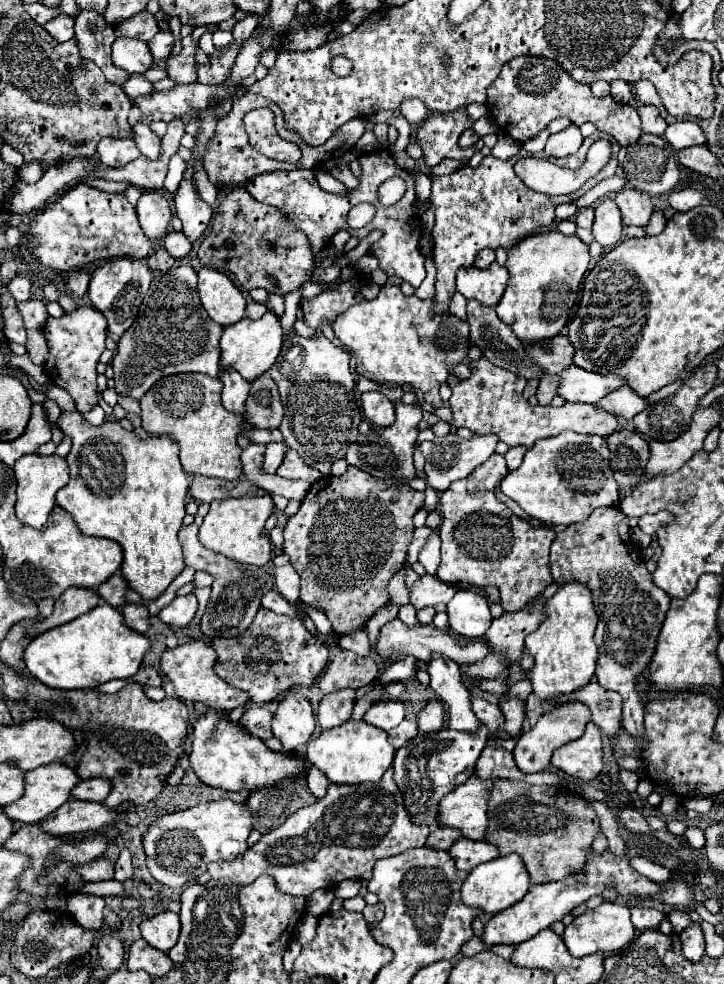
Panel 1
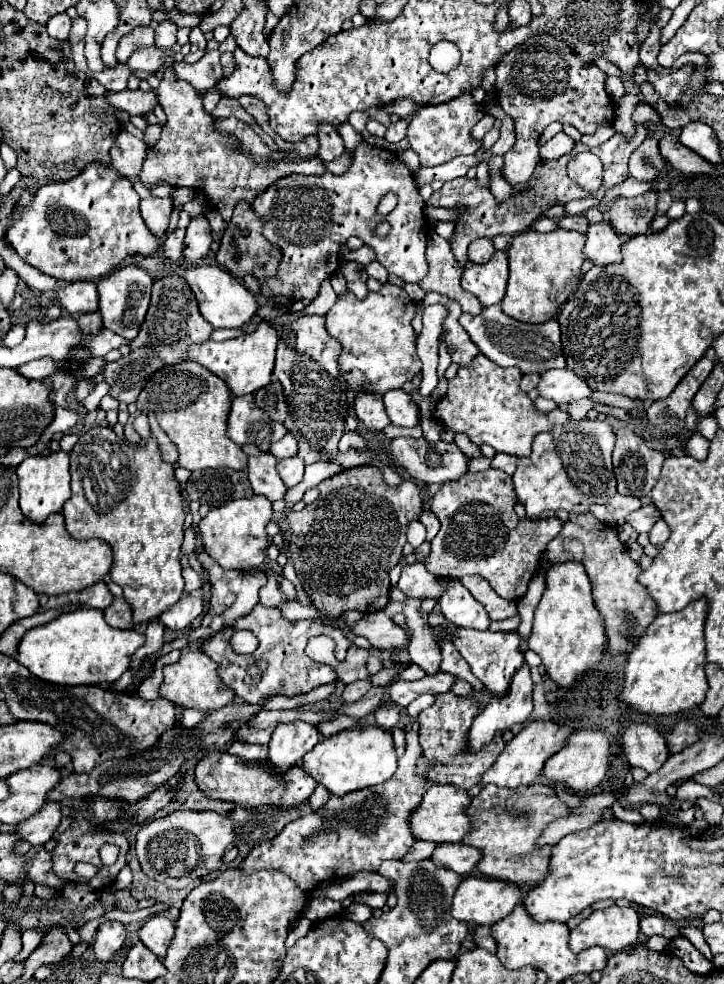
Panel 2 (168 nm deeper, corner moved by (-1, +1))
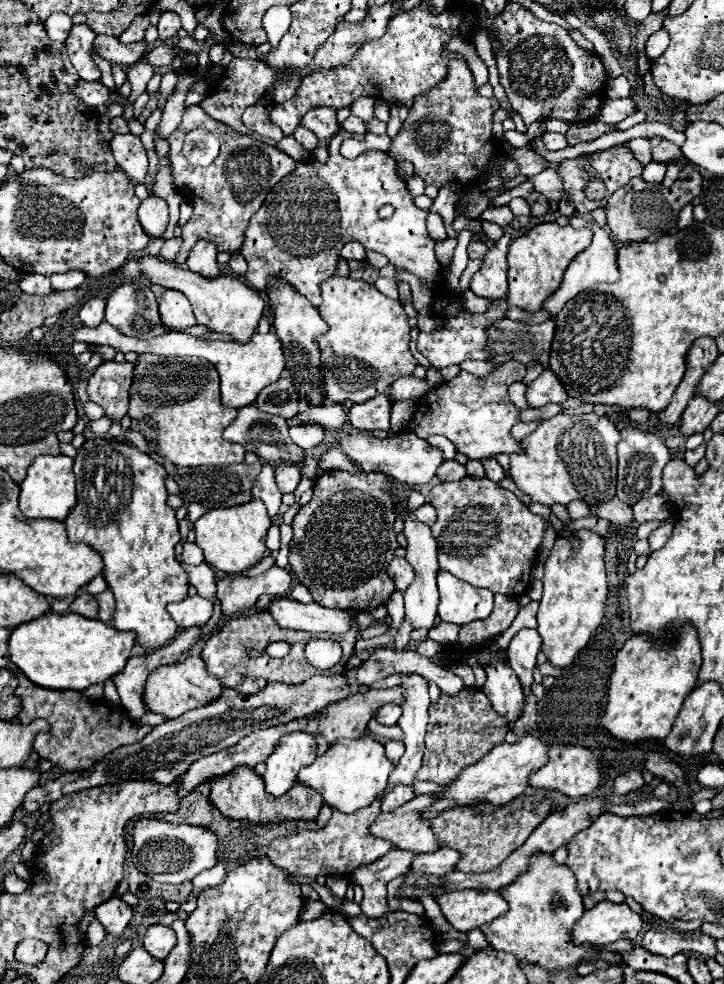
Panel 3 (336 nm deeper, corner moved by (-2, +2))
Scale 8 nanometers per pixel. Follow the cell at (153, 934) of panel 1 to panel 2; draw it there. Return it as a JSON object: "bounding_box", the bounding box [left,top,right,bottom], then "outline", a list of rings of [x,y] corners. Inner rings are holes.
{"bounding_box":[139,913,175,959],"outline":[[[157,913],[149,917],[147,923],[139,929],[139,937],[157,957],[163,959],[167,953],[167,947],[175,937],[175,923],[167,919],[163,913]]]}

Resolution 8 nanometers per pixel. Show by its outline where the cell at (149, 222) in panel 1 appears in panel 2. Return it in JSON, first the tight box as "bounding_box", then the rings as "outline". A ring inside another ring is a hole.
{"bounding_box":[141,197,173,237],"outline":[[[149,197],[141,201],[141,217],[149,231],[155,237],[163,237],[167,227],[169,227],[169,215],[173,207],[169,199],[159,199],[159,197]]]}

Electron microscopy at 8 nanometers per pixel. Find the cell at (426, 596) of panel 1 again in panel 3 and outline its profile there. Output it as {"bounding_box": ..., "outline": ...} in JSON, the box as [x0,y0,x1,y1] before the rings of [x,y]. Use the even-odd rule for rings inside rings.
{"bounding_box":[388,556,414,592],"outline":[[[396,556],[388,564],[388,576],[394,580],[396,590],[400,590],[400,592],[404,592],[408,588],[408,584],[414,580],[412,566],[406,562],[406,558],[396,558]]]}

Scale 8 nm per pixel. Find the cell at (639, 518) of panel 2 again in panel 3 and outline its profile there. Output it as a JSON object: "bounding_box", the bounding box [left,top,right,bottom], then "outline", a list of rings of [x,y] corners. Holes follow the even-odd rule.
{"bounding_box":[590,496,632,524],"outline":[[[614,496],[612,500],[604,500],[600,504],[592,504],[590,506],[592,514],[598,518],[604,518],[612,524],[628,524],[632,522],[632,508],[622,502],[618,496]]]}

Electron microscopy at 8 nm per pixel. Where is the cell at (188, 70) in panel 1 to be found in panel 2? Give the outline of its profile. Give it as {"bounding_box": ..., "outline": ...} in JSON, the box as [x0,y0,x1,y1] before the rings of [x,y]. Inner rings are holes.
{"bounding_box":[137,65,325,223],"outline":[[[173,65],[165,67],[161,85],[157,87],[159,103],[167,113],[167,123],[163,127],[161,139],[157,145],[147,149],[143,167],[137,179],[149,187],[153,185],[171,185],[171,187],[193,187],[203,189],[209,201],[217,207],[223,219],[229,223],[231,213],[237,201],[245,199],[247,203],[257,197],[267,185],[275,183],[287,173],[301,175],[321,175],[325,165],[319,157],[313,159],[283,159],[283,161],[259,161],[259,157],[247,157],[239,153],[239,145],[233,137],[217,135],[213,129],[213,117],[203,111],[203,103],[191,83],[177,77]]]}

